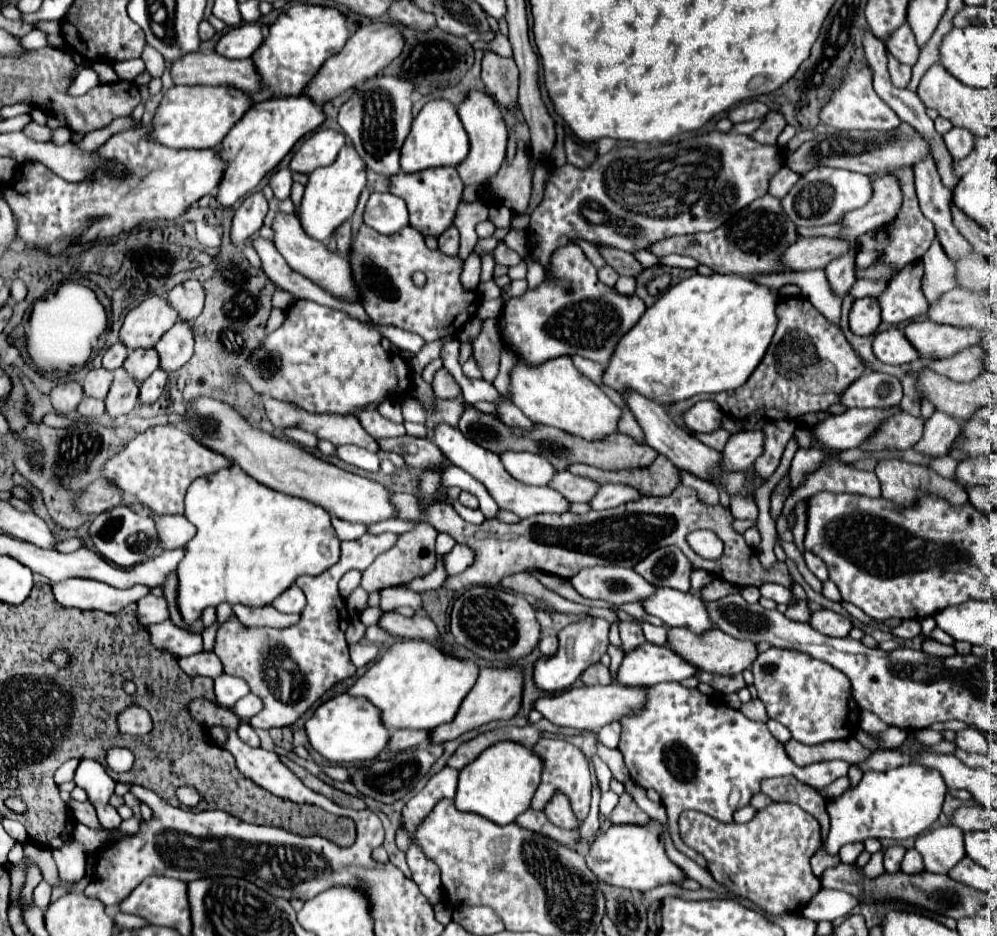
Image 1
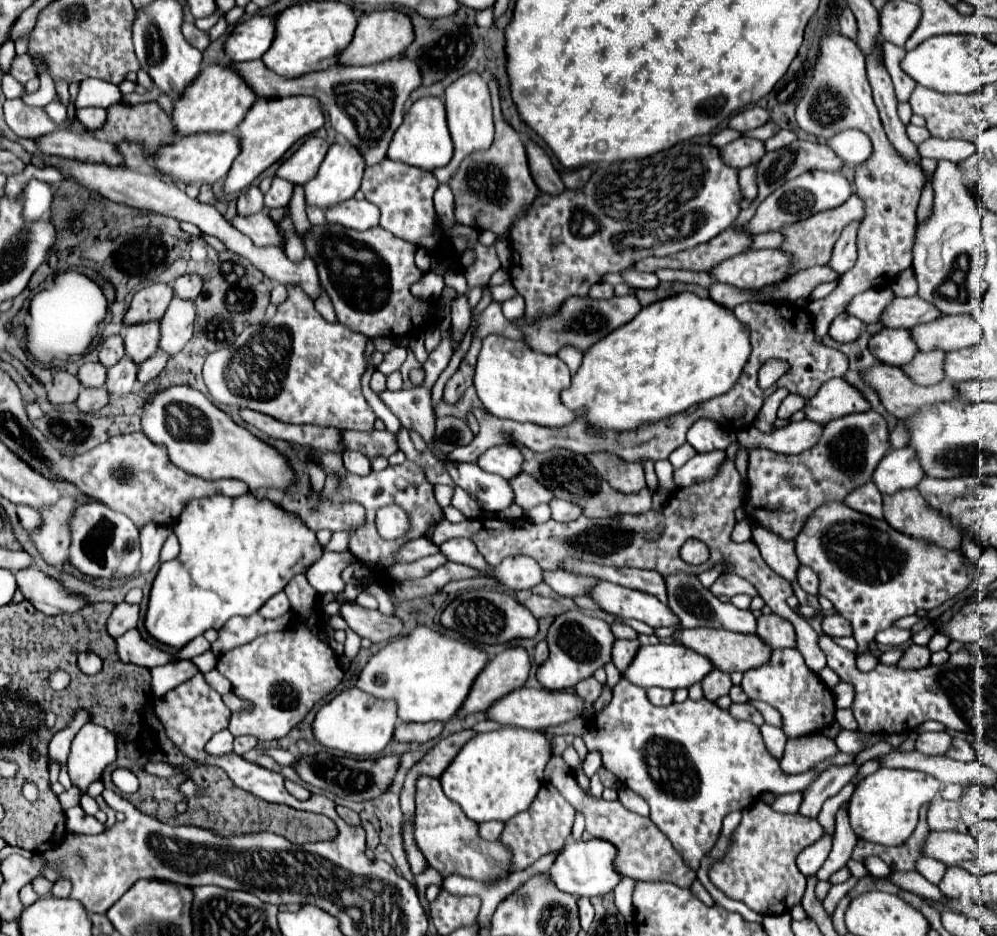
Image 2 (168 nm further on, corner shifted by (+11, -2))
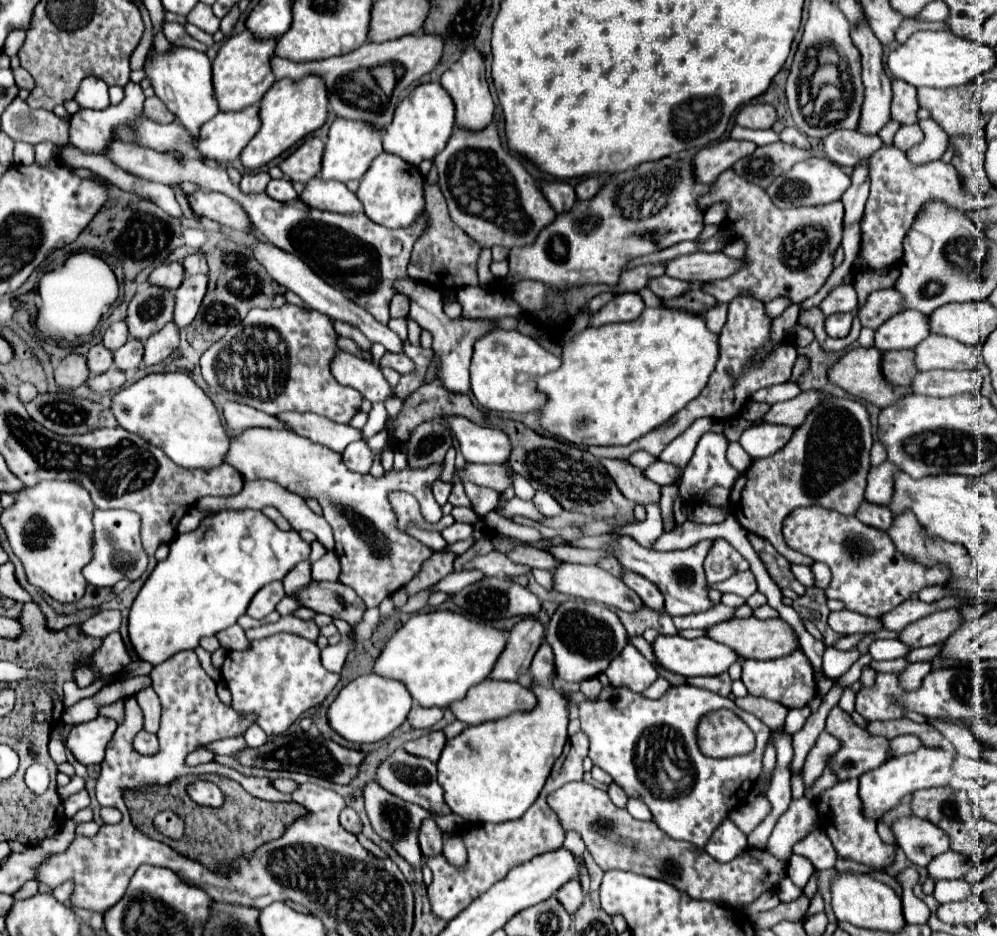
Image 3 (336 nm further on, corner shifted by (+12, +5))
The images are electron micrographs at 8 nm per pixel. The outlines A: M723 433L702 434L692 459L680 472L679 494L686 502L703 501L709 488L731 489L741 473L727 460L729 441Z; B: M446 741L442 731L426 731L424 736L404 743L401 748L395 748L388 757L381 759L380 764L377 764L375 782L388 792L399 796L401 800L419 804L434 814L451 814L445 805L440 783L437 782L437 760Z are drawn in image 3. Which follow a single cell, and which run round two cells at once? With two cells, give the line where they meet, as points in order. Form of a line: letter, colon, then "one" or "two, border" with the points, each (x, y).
A: one
B: two, border (402, 749), (422, 757), (427, 757), (436, 763)

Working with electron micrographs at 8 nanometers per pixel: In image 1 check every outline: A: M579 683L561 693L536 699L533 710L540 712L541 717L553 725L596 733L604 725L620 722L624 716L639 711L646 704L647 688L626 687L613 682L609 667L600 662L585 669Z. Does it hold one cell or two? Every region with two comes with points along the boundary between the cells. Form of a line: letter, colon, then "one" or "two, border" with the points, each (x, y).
A: two, border (613, 682), (604, 685), (579, 684)

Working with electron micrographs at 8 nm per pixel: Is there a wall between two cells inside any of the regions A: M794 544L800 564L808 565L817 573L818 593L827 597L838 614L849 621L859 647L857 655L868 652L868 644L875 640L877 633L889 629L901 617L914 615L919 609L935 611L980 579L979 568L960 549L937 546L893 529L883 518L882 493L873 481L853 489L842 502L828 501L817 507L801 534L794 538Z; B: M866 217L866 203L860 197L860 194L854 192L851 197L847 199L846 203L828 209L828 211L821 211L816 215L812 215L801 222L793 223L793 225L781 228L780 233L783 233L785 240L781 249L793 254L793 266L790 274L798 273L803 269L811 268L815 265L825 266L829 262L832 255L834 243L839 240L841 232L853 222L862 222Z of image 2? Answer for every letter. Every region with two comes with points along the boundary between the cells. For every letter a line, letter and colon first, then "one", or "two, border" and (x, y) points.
A: two, border (842, 502), (855, 510), (882, 518)
B: one

